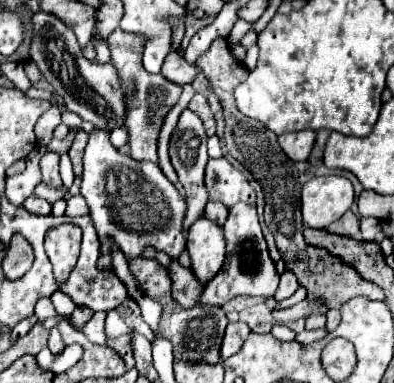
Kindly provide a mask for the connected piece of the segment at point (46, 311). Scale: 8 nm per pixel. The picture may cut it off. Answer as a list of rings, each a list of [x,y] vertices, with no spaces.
[[[39,299],[39,301],[37,301],[35,311],[37,311],[37,319],[39,319],[39,321],[45,321],[47,317],[59,317],[59,319],[67,319],[67,317],[61,317],[61,315],[59,315],[59,313],[53,309],[51,299]]]

